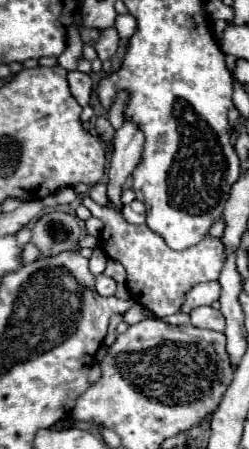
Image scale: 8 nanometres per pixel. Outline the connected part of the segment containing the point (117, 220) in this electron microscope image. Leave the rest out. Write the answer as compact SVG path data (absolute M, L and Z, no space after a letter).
M91 197L83 199L83 205L91 211L91 215L99 217L103 221L101 241L103 251L119 261L127 269L127 287L131 295L149 311L153 311L157 317L175 315L183 307L183 297L189 289L193 289L199 283L205 281L217 281L219 269L223 269L223 241L221 237L203 237L199 245L193 245L183 251L173 251L169 245L159 237L155 231L151 231L147 225L131 225L123 219L121 211L115 211L111 207L99 207Z

